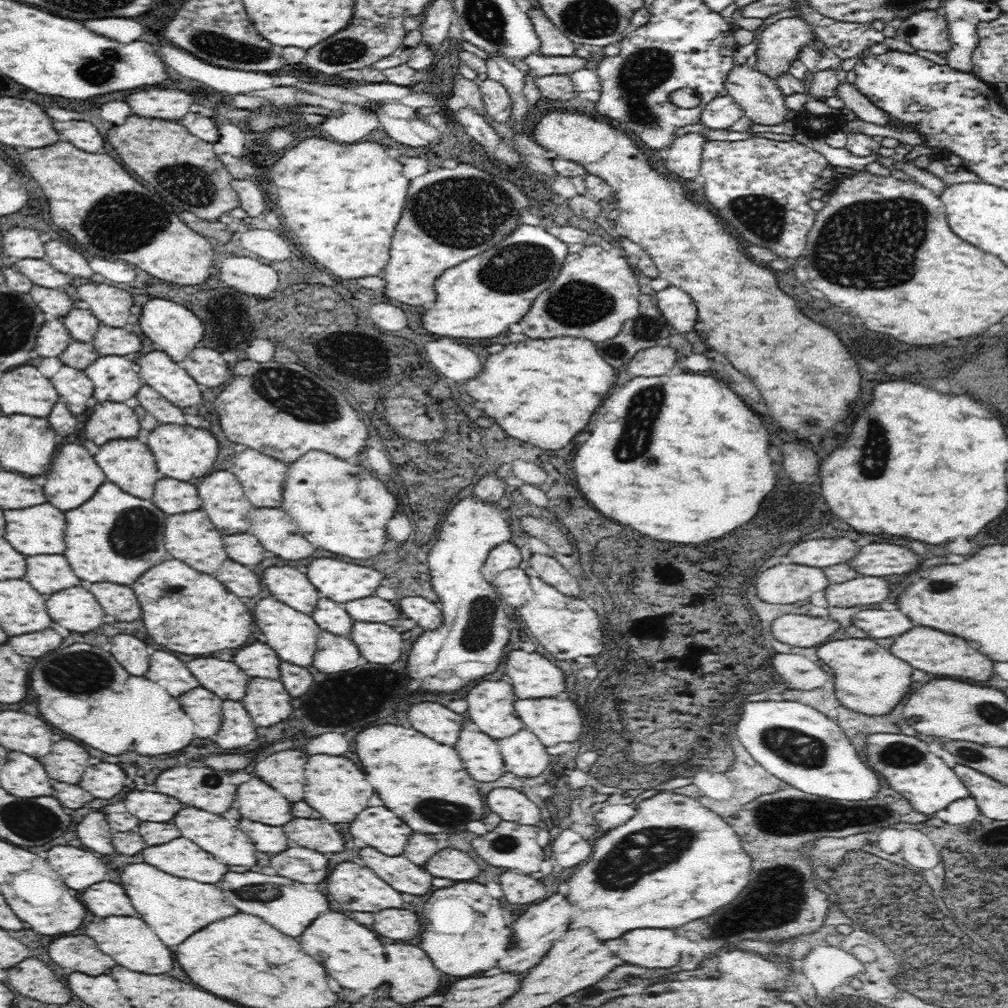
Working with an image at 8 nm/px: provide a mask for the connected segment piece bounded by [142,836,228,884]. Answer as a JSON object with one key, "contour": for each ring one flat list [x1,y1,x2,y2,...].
{"contour":[[176,838,168,844,152,846,142,850,146,864,156,866,168,876,178,876,186,880,198,880,200,884,216,884,228,872,226,864,220,864,210,852,202,850,198,844,188,838]]}

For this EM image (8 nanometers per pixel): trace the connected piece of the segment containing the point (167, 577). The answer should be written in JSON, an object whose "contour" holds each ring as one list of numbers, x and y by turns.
{"contour":[[170,558,144,572,132,586,142,608,140,624,146,634,168,650,206,656,224,648,240,648,256,632,254,618,244,602,228,592,214,574,194,570,182,560]]}

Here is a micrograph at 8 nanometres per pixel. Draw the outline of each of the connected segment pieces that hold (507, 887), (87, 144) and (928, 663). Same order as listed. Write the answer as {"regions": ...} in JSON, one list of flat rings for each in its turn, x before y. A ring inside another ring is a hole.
{"regions":[[[506,870,504,874,500,874,498,884,504,890,504,900,510,904,532,904,534,900,546,896,542,880,534,880,528,874,516,870]],[[70,120,70,122,54,122,60,140,72,142,76,148,84,152,98,152,104,148,104,138,98,134,96,126,84,120]],[[922,626,912,628,910,632,894,638,894,644,892,644,890,652,894,656,898,656,900,660,908,662,916,670,924,670,928,674,946,676,946,678,954,676,954,680,962,678,962,680,974,682,974,684,990,680,992,670,994,670,992,662,976,650,976,644,968,644,968,642,960,640,958,636,948,636,948,634,938,632,934,628,922,628]]]}

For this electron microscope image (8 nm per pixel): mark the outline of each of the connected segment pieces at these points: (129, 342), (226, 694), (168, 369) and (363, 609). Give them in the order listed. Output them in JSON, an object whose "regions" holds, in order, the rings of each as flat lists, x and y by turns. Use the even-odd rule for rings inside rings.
{"regions":[[[100,326,94,338,94,350,100,352,102,358,106,356,120,356,126,358,130,354,140,352,142,340,136,334,128,334,124,328,110,328,110,326]],[[196,658,196,660,188,662,188,668,198,678,200,686,208,688,210,692,220,696,222,700,242,700,242,696,246,694,248,676,234,662,224,662,218,658]],[[150,352,144,354,138,362,140,376,146,386,160,392,168,404,180,406,182,410,188,406,198,406,202,402,202,392,198,382,186,374,180,364,172,362,166,352]],[[378,596,362,598,362,600,352,600,344,604,346,612,356,622,382,622,382,624,398,624,402,620,402,612,398,606,392,602,386,602]]]}

